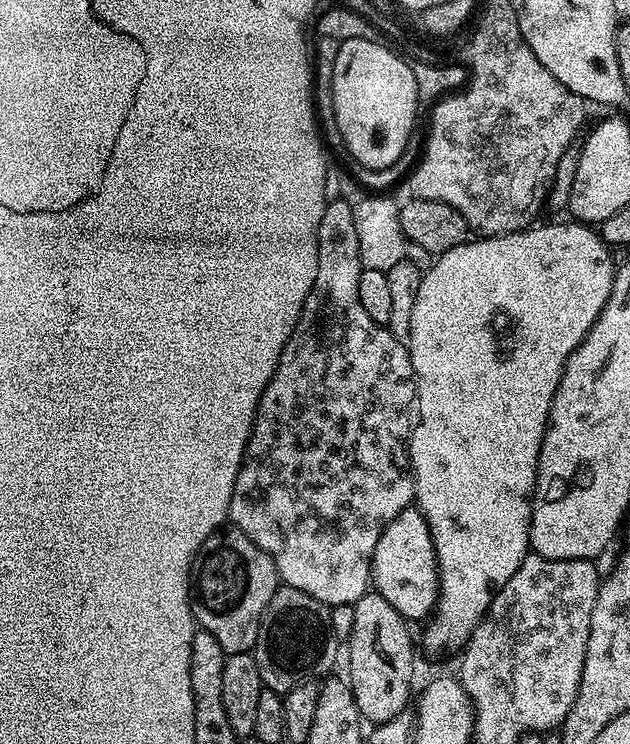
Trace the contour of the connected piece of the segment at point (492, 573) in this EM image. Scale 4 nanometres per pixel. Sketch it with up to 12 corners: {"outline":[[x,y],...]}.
{"outline":[[583,222],[420,277],[406,440],[463,649],[530,553],[572,351],[610,298]]}

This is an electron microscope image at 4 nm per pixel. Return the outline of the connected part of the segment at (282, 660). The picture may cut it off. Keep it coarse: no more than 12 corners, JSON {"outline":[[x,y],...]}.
{"outline":[[277,587],[254,649],[267,691],[333,671],[329,609]]}

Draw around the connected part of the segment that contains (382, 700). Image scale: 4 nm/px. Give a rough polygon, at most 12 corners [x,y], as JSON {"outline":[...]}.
{"outline":[[386,598],[354,604],[354,702],[384,724],[409,707],[412,636]]}

